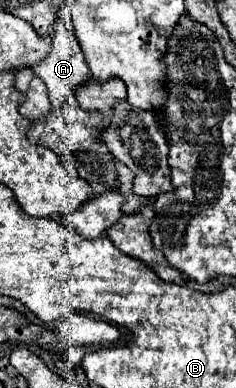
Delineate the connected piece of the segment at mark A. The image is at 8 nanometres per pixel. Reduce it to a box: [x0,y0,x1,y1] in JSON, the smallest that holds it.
[34,25,90,109]

